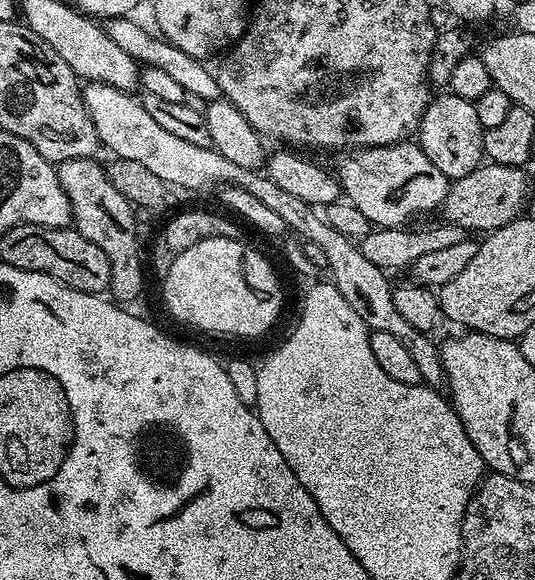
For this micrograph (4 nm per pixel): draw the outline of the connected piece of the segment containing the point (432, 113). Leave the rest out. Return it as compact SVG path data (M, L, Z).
M444 93L438 97L430 98L425 106L421 123L417 126L416 142L421 144L423 153L431 157L431 161L450 181L459 177L467 177L483 162L485 150L483 137L485 136L477 104L472 99L464 99L452 93Z

